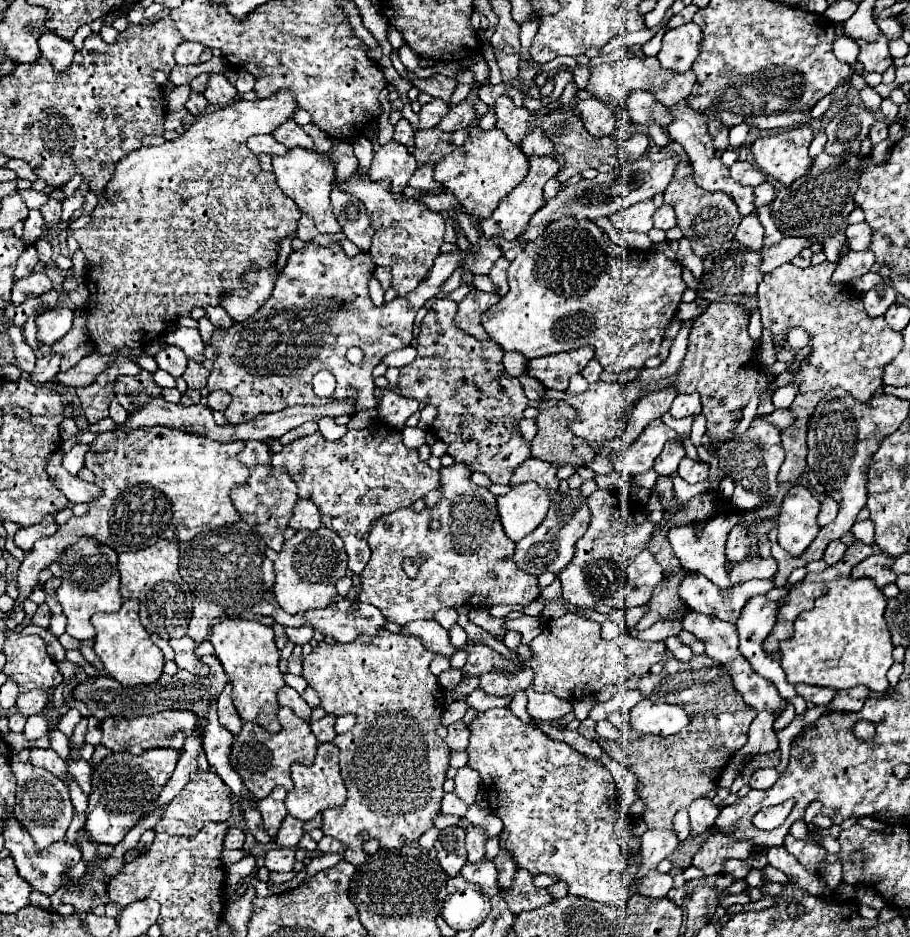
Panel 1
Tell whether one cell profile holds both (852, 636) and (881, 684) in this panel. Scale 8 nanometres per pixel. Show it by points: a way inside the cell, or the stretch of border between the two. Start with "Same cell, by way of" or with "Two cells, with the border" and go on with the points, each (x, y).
Same cell, by way of (864, 660)

